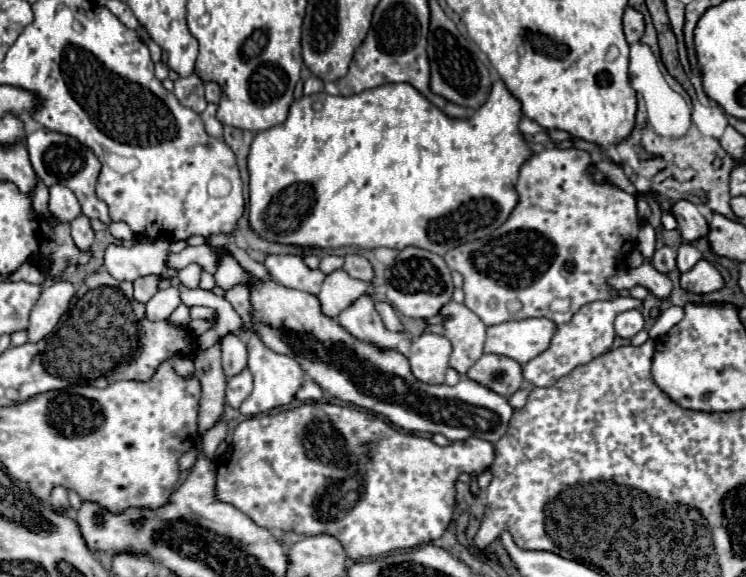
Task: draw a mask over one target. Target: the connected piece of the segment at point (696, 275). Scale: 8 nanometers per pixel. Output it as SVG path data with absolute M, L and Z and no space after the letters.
M706 259L698 261L690 271L682 273L682 277L680 277L680 287L694 295L718 291L718 289L722 289L722 285L724 285L724 279L720 277L718 269L714 265L710 265Z

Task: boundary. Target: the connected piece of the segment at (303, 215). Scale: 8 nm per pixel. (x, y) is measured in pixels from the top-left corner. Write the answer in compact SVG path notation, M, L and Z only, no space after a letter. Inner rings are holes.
M498 79L492 85L492 93L488 101L474 111L470 119L450 119L446 117L438 107L434 107L420 92L408 83L390 83L362 91L358 95L328 95L328 93L316 93L306 95L290 105L288 117L284 123L274 125L266 131L260 131L254 135L250 153L248 153L248 175L250 175L250 217L248 225L250 229L274 243L284 245L298 245L298 247L320 247L320 249L340 249L340 247L362 247L362 249L378 249L378 247L390 247L402 251L404 247L420 247L426 251L432 251L436 255L444 255L450 249L480 239L484 235L490 235L494 229L498 229L518 203L516 195L516 181L518 181L518 169L520 165L532 155L528 143L524 141L522 133L518 131L520 121L520 101L506 89L506 85ZM360 183L368 183L368 187L376 187L380 191L380 199L364 199L364 195L354 195L356 187Z

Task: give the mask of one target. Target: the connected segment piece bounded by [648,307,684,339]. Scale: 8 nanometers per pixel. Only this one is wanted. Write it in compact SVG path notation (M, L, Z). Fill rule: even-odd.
M668 307L668 309L656 319L656 323L650 327L648 335L650 335L652 339L658 339L660 335L666 335L666 333L670 331L670 327L674 327L674 325L682 319L682 315L684 315L682 307Z

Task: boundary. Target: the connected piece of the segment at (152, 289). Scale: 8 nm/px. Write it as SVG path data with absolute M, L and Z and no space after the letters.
M146 275L134 281L134 299L140 303L148 303L148 299L158 291L158 277Z

